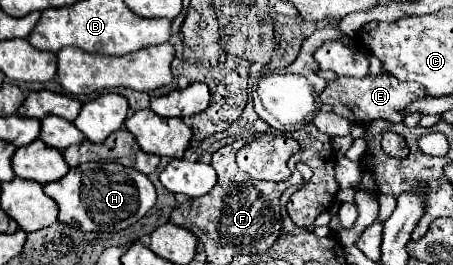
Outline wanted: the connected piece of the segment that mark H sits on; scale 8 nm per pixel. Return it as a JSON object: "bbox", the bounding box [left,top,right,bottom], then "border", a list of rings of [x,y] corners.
{"bbox":[43,162,155,232],"border":[[[87,162],[71,168],[61,180],[43,186],[59,206],[59,222],[83,232],[119,232],[141,220],[155,204],[155,186],[151,180],[115,162]]]}

